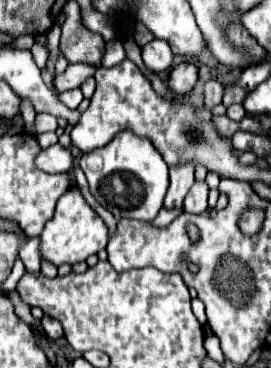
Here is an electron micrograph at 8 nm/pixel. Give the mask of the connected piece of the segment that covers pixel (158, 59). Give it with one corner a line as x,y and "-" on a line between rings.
154,39
150,43
146,43
142,47
142,59
144,59
144,65
154,71
154,73
160,73
160,71
166,71
170,69
172,65
172,51
170,51
170,45
162,39

